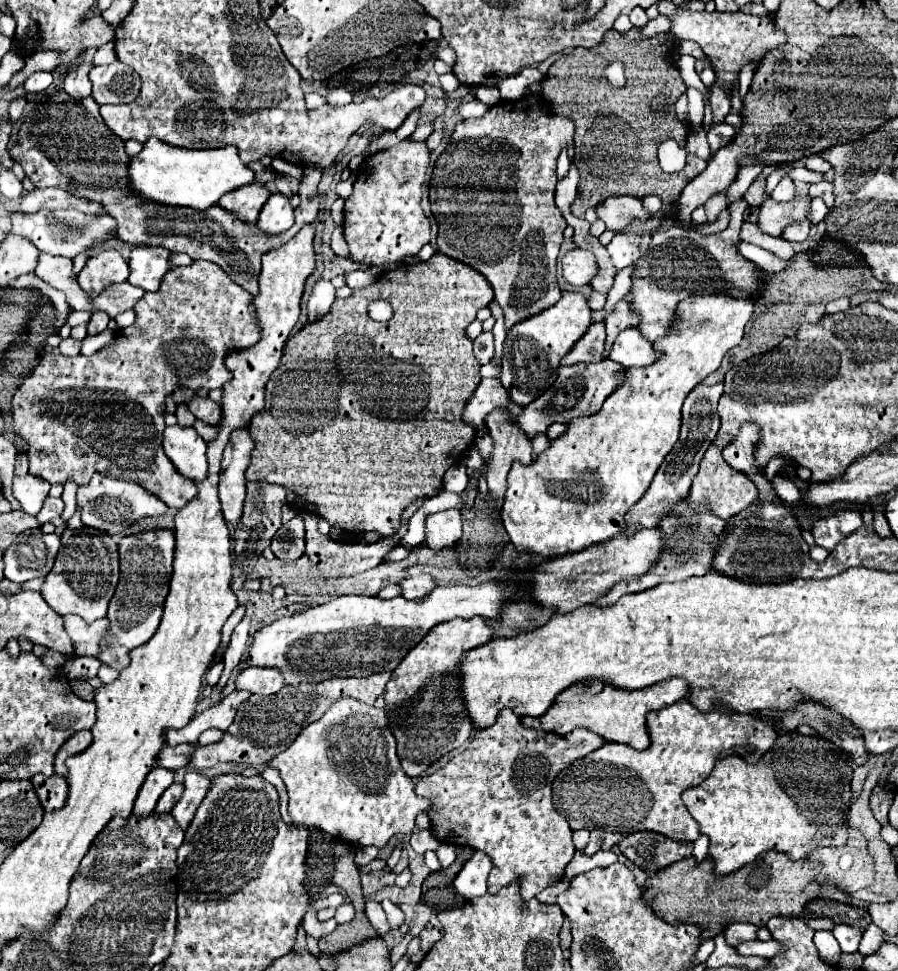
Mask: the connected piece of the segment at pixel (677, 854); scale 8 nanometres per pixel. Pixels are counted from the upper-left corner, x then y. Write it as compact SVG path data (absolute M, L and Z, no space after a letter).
M635 831L625 835L625 839L619 843L619 849L647 875L653 875L675 861L691 857L693 843L677 841L653 831Z

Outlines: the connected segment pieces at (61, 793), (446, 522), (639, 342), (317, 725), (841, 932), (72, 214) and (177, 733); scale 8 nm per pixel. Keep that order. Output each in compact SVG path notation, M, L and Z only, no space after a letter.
M35 775L31 777L31 783L35 787L35 793L43 805L45 813L51 813L55 809L61 809L67 799L67 781L61 775Z
M459 507L425 517L425 541L423 541L423 545L431 547L431 549L443 549L443 547L457 545L459 539L461 539Z
M623 329L609 351L609 359L621 363L623 367L651 365L655 361L653 357L657 357L653 343L643 339L637 329Z
M341 697L333 703L319 721L307 725L283 753L271 759L271 763L285 781L291 819L297 825L317 827L351 845L385 847L395 833L411 833L417 813L429 807L427 799L415 795L413 779L401 769L397 741L387 727L387 713L351 697Z
M835 925L835 929L833 929L833 937L837 939L843 953L857 951L861 935L863 935L861 929L855 929L849 925Z
M41 209L35 215L29 213L9 213L13 229L11 233L17 233L25 239L29 239L39 251L51 253L51 255L63 255L63 257L75 257L79 255L83 249L91 247L95 241L103 239L109 231L117 229L117 223L111 215L83 215L81 211L75 209L57 209L57 211L49 211L49 209Z
M233 691L231 695L227 695L225 699L221 699L219 703L211 705L209 709L201 711L199 715L195 715L189 725L185 725L183 729L167 729L165 731L165 743L167 745L181 745L181 743L197 743L199 735L205 731L205 729L221 729L221 731L227 731L227 727L231 725L235 713L237 713L237 707L249 699L249 693L247 691Z

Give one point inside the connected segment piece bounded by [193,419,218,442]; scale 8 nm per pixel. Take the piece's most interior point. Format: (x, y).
(208, 432)

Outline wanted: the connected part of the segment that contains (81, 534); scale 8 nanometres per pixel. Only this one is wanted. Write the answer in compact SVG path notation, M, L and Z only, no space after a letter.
M91 527L65 529L61 533L61 549L57 553L57 561L49 571L49 575L45 577L41 595L47 601L47 605L59 615L73 613L83 617L87 623L93 623L95 619L107 615L107 607L113 597L117 579L119 579L117 537L95 531Z

